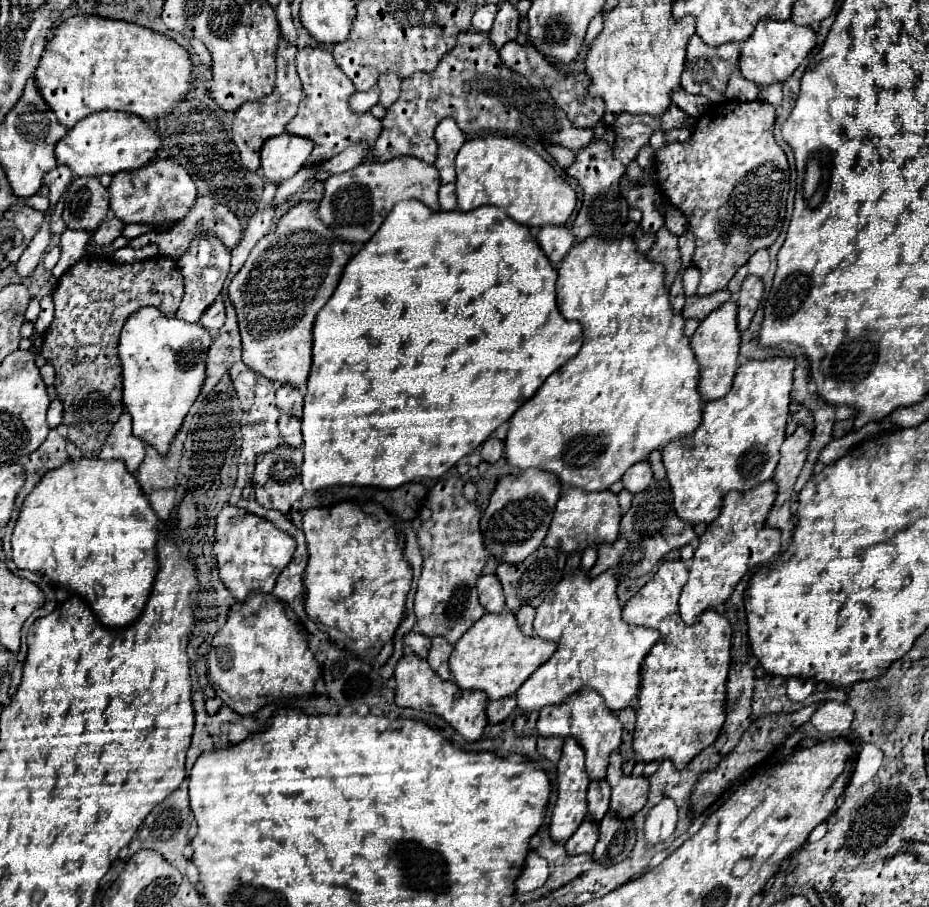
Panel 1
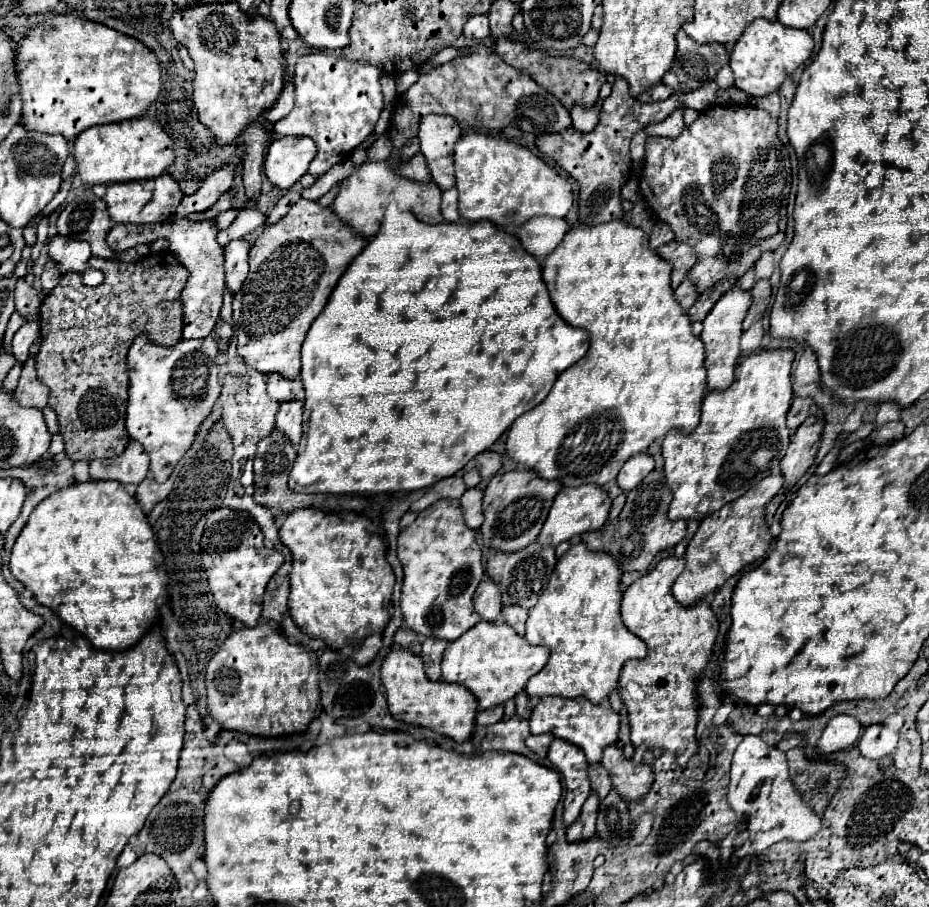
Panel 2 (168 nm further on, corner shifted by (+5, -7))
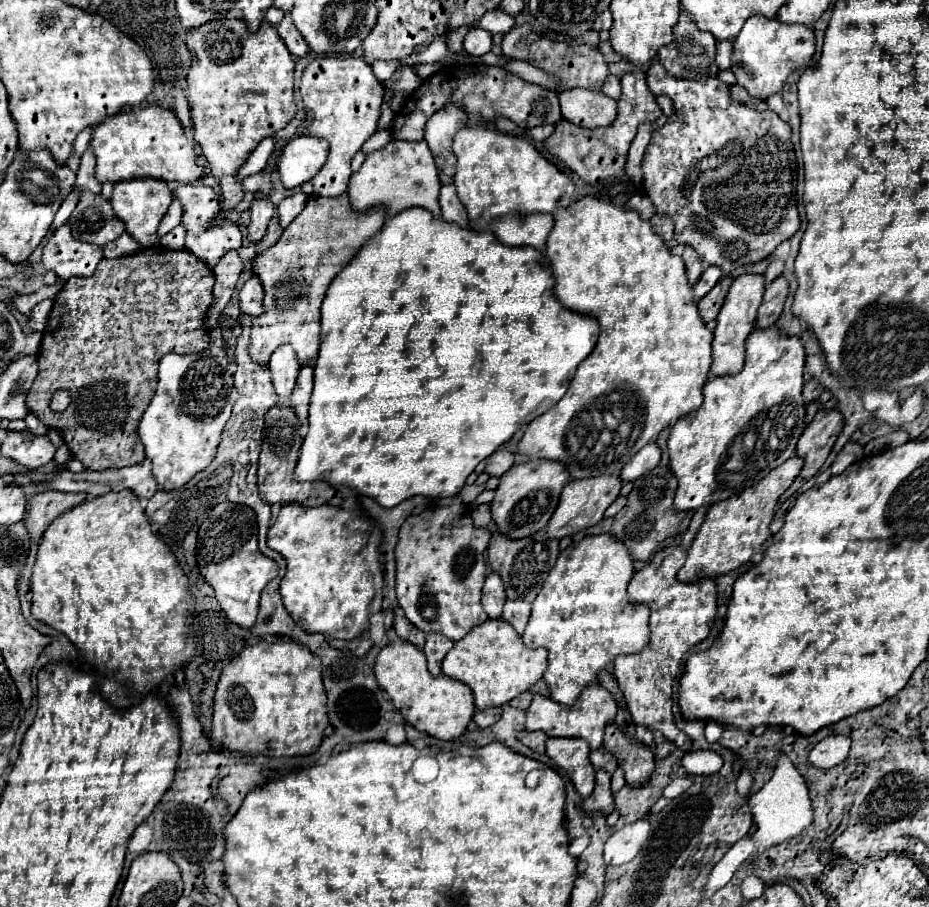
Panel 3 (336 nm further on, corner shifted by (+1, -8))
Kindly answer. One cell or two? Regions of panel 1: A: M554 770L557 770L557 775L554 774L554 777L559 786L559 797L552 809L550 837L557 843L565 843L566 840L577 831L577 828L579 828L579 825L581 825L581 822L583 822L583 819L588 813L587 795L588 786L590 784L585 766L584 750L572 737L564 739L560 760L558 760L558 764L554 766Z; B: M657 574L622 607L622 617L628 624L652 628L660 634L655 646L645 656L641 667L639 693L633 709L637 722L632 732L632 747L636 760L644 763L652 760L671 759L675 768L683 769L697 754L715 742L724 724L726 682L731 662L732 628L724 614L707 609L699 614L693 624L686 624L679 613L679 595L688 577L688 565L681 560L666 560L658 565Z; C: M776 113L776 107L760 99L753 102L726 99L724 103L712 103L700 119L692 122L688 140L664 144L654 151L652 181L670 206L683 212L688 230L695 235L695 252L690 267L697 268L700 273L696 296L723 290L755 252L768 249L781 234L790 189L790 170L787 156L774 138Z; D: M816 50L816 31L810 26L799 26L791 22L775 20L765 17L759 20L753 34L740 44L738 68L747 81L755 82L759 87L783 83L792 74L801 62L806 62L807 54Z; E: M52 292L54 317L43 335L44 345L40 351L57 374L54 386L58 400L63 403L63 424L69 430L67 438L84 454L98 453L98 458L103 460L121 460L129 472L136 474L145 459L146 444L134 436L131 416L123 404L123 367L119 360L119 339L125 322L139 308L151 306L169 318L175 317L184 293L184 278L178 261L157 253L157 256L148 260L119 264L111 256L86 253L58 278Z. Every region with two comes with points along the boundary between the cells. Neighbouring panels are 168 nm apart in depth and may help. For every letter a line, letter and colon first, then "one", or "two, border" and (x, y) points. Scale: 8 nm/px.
A: one
B: one
C: one
D: one
E: two, border (125, 411), (112, 425), (98, 452)

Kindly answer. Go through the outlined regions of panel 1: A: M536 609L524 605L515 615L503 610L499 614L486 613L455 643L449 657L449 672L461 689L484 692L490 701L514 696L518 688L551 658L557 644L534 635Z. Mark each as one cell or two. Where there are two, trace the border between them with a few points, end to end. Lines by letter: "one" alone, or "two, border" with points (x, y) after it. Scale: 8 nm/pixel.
A: two, border (515, 615), (520, 628), (528, 635), (533, 635)

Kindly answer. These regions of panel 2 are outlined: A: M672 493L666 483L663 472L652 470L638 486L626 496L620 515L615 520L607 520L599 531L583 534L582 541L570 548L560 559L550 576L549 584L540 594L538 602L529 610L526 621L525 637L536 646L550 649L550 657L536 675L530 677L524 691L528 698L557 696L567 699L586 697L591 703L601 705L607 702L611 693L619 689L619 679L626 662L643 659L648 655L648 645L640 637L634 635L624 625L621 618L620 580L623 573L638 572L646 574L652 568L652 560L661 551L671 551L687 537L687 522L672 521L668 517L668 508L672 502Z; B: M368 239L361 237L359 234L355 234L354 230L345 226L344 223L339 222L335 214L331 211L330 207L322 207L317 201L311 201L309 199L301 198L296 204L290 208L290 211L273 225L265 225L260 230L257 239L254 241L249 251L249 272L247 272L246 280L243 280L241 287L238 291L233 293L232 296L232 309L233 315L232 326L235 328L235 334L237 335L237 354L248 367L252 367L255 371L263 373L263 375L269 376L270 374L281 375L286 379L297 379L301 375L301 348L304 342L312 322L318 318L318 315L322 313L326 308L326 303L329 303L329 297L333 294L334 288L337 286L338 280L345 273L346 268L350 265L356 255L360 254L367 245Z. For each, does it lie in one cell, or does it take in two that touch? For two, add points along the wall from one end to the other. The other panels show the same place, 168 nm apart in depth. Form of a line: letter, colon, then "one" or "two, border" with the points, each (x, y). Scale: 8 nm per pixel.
A: two, border (581, 542), (590, 550), (607, 552), (616, 561), (622, 573)
B: one

